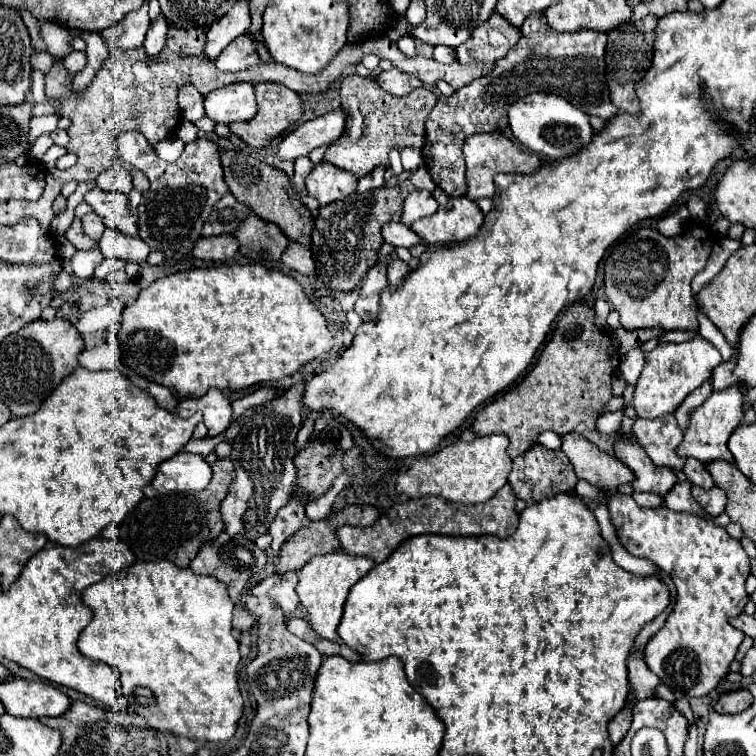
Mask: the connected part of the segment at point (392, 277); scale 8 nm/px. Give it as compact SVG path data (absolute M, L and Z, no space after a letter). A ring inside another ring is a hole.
M393 259L393 261L389 263L389 267L387 267L387 277L389 277L389 283L391 283L391 285L401 283L401 281L409 275L409 271L411 271L409 263L405 263L405 261L401 261L401 259Z

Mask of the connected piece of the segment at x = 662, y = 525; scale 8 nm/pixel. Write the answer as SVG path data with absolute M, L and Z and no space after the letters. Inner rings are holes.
M615 493L609 503L609 517L619 537L619 543L635 557L651 559L661 567L675 583L677 603L673 613L667 617L665 625L649 639L645 647L645 661L649 669L675 691L677 697L703 697L711 693L721 679L729 673L729 663L735 659L737 647L743 641L743 633L729 625L729 617L743 613L749 595L745 591L745 579L751 575L751 563L741 543L733 539L723 527L715 525L707 517L697 517L693 513L677 513L667 507L645 509L639 507L631 495Z

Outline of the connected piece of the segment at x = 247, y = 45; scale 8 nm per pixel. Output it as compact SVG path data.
M249 35L237 37L225 51L221 51L221 55L215 61L219 71L243 71L257 63L259 55L255 53L255 45Z

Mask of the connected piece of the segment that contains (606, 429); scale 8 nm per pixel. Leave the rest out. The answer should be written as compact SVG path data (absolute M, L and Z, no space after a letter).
M617 411L617 413L605 413L597 419L597 431L603 433L603 435L609 435L609 433L615 433L619 427L621 427L621 417L623 413Z

